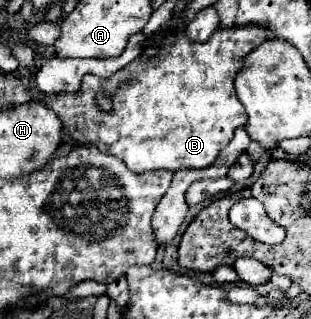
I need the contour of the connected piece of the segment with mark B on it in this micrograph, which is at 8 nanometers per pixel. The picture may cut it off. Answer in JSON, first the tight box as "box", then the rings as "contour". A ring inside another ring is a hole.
{"box":[43,25,267,173],"contour":[[[257,25],[229,29],[221,27],[205,43],[193,43],[183,29],[175,29],[163,37],[163,43],[159,47],[145,45],[139,59],[129,63],[117,75],[109,79],[85,75],[81,91],[73,95],[45,95],[43,103],[49,105],[59,115],[63,127],[79,145],[95,145],[103,153],[125,161],[131,171],[137,173],[149,169],[177,171],[179,167],[203,169],[217,159],[219,151],[231,141],[233,131],[245,125],[247,113],[235,95],[233,81],[237,73],[243,69],[245,55],[251,53],[255,47],[259,47],[263,41],[267,41],[267,31],[265,27]],[[97,95],[113,97],[111,113],[97,109],[95,105]]]}

